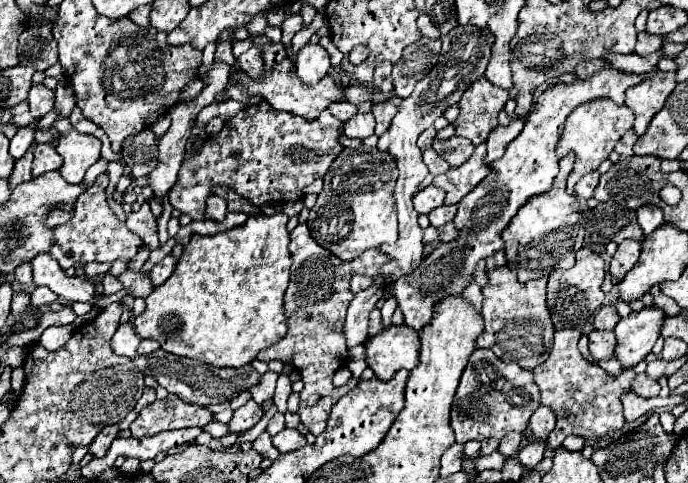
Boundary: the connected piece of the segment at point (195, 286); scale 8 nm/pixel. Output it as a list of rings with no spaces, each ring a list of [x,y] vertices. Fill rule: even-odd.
[[[274,213],[272,217],[250,215],[242,227],[216,233],[216,235],[192,235],[184,247],[182,257],[174,269],[174,275],[146,297],[146,309],[134,319],[134,327],[142,339],[154,339],[164,351],[198,359],[214,367],[242,367],[256,359],[256,355],[280,341],[286,335],[286,317],[282,299],[290,283],[290,265],[286,229],[288,215]]]

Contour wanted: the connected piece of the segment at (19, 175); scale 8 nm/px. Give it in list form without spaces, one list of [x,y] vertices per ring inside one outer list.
[[[28,149],[26,155],[16,161],[14,171],[12,171],[12,175],[10,175],[10,187],[12,187],[12,189],[14,189],[16,185],[20,185],[20,183],[32,179],[32,159],[34,159],[32,149]]]

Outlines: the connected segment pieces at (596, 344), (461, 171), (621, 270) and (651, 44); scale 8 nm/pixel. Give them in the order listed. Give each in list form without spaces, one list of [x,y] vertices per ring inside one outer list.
[[[592,331],[590,335],[590,353],[594,359],[610,359],[616,347],[614,331]]]
[[[478,145],[472,157],[459,167],[451,167],[448,173],[436,175],[434,185],[446,191],[446,205],[456,205],[464,195],[468,195],[484,177],[490,175],[490,165],[484,161],[486,147]]]
[[[626,239],[624,243],[618,245],[618,251],[614,253],[614,257],[610,261],[610,275],[616,277],[618,281],[622,281],[624,275],[636,265],[638,257],[640,257],[640,241]]]
[[[638,33],[638,43],[636,43],[636,53],[638,55],[650,55],[662,47],[662,37],[660,35],[650,35],[650,33]]]

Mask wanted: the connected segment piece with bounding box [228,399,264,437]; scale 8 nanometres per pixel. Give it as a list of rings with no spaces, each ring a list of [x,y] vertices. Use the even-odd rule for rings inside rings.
[[[250,399],[244,407],[238,407],[234,411],[234,415],[232,415],[230,423],[228,423],[228,431],[242,437],[248,429],[252,429],[262,419],[262,415],[264,415],[262,407]]]

